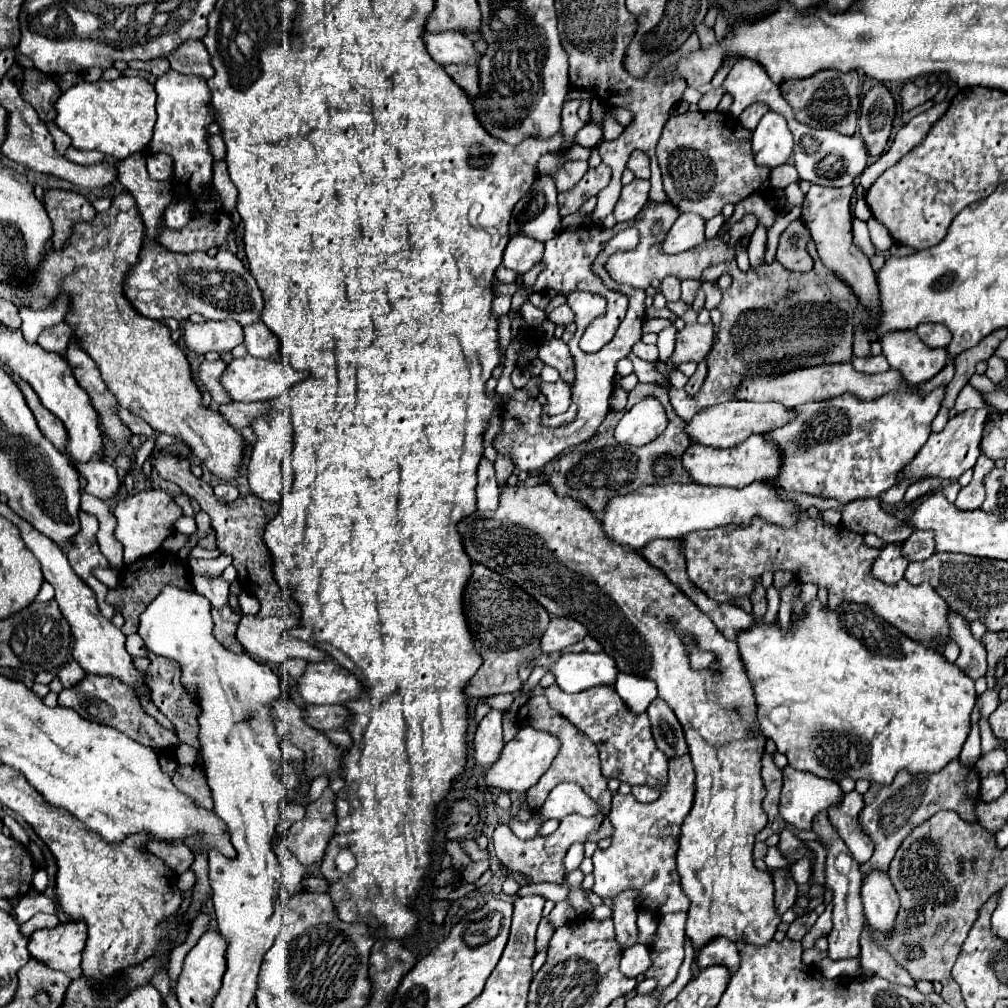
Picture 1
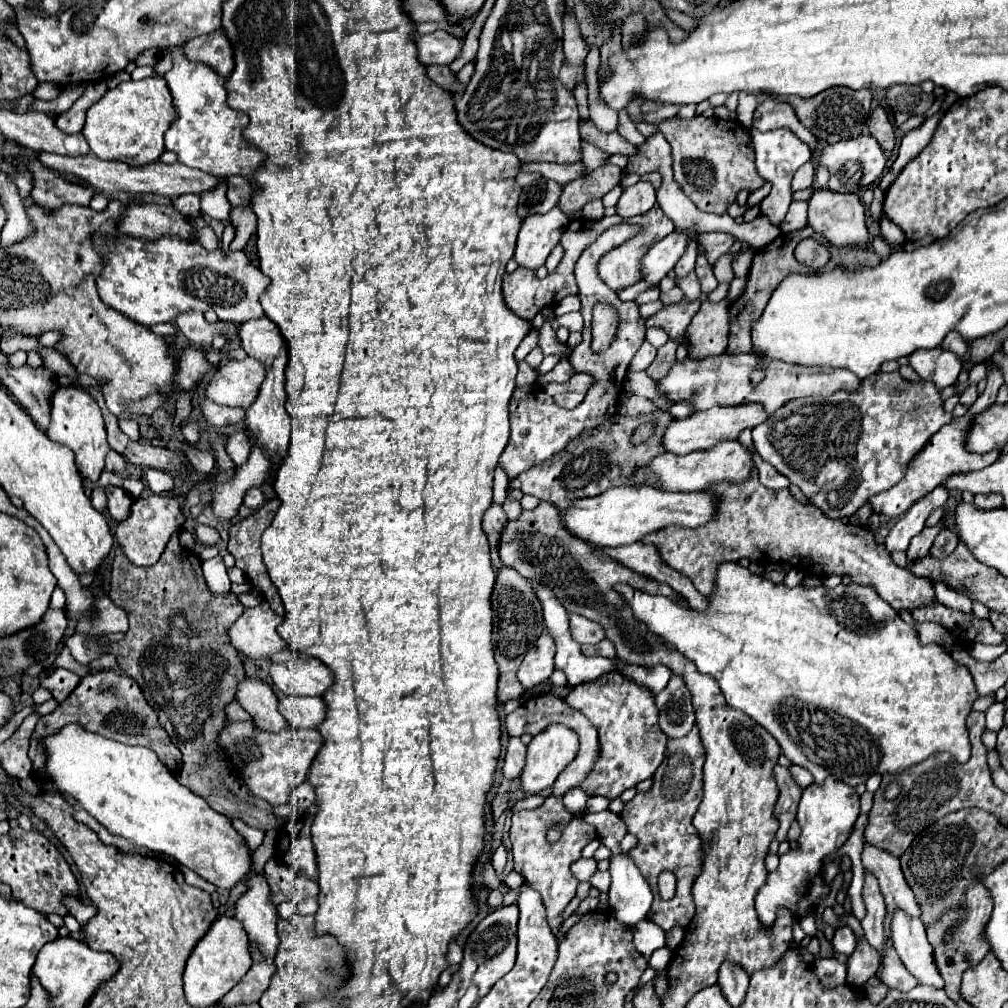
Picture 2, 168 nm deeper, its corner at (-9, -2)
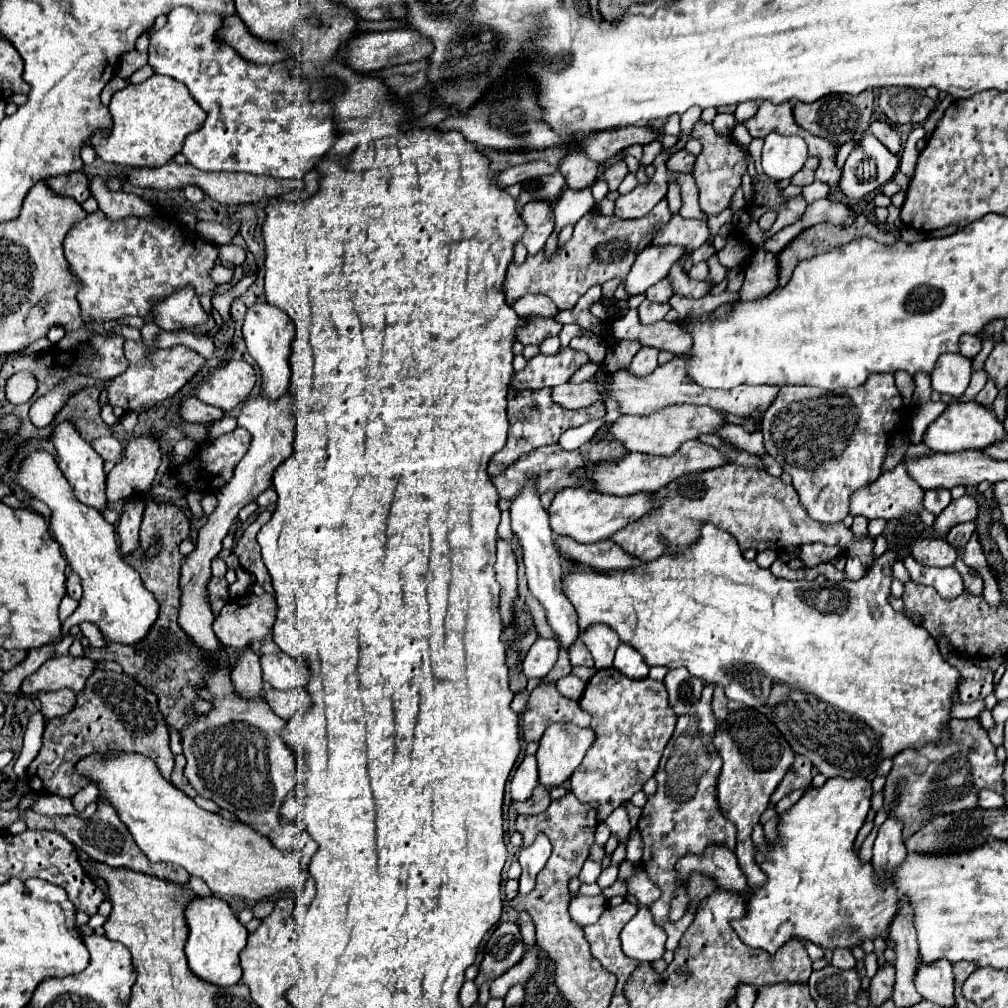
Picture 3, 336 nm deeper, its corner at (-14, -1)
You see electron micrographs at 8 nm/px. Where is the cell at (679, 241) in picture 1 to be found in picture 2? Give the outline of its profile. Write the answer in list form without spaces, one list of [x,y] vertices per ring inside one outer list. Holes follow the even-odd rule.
[[[671,232],[661,242],[655,242],[641,260],[643,280],[657,286],[659,280],[667,276],[677,264],[677,260],[683,256],[687,242],[689,242],[689,236],[679,232]]]

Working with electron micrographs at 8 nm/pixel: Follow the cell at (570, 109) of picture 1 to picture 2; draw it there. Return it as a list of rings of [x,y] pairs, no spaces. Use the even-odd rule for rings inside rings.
[[[531,162],[531,164],[521,164],[523,172],[539,172],[545,178],[551,178],[555,182],[559,182],[561,186],[569,184],[571,180],[583,176],[585,172],[585,164],[577,162],[577,164],[549,164],[549,162]]]

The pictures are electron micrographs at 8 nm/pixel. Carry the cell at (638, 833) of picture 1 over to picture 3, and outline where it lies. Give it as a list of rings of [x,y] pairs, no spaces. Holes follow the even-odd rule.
[[[706,685],[702,691],[700,703],[692,707],[688,715],[682,715],[676,723],[676,729],[664,749],[664,755],[660,759],[658,771],[654,773],[654,779],[658,783],[658,789],[654,795],[648,797],[646,805],[642,807],[642,817],[638,821],[638,829],[644,839],[644,857],[640,865],[646,869],[648,879],[660,887],[662,895],[650,905],[650,913],[654,921],[668,933],[666,951],[668,955],[678,947],[678,941],[682,939],[684,931],[694,921],[694,915],[700,907],[700,903],[716,889],[716,881],[708,879],[706,875],[692,873],[686,881],[686,893],[690,897],[690,905],[682,919],[670,921],[670,903],[676,895],[678,885],[682,883],[680,875],[676,873],[676,863],[680,857],[692,853],[702,855],[710,845],[722,845],[734,851],[736,845],[736,827],[724,815],[718,811],[716,803],[716,775],[720,773],[722,759],[718,757],[716,747],[712,745],[712,735],[716,731],[716,719],[710,707],[714,685]]]

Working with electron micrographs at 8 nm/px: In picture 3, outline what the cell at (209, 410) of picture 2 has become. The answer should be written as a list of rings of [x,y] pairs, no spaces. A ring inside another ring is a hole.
[[[194,395],[188,397],[188,399],[182,403],[180,413],[182,413],[182,417],[184,417],[186,421],[190,421],[190,423],[214,423],[214,421],[218,421],[218,419],[222,419],[222,417],[226,415],[222,409],[212,407],[212,405],[208,405],[208,403],[200,401],[200,399],[194,397]]]

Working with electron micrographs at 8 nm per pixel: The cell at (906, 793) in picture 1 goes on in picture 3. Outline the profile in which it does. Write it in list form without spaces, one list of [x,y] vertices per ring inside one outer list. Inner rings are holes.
[[[952,719],[950,727],[952,743],[938,743],[924,747],[924,751],[904,751],[892,759],[894,765],[884,785],[884,805],[890,805],[888,819],[902,821],[904,841],[920,831],[932,815],[946,815],[978,807],[978,793],[982,789],[992,789],[1004,795],[1002,765],[996,761],[994,745],[980,725],[980,719]],[[970,747],[974,747],[974,751],[970,751]],[[900,777],[906,777],[908,783],[896,797],[894,783]]]

